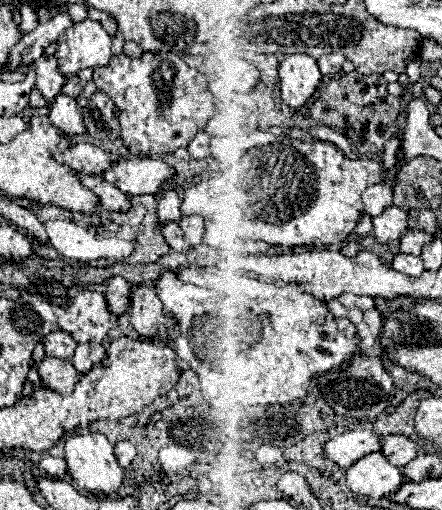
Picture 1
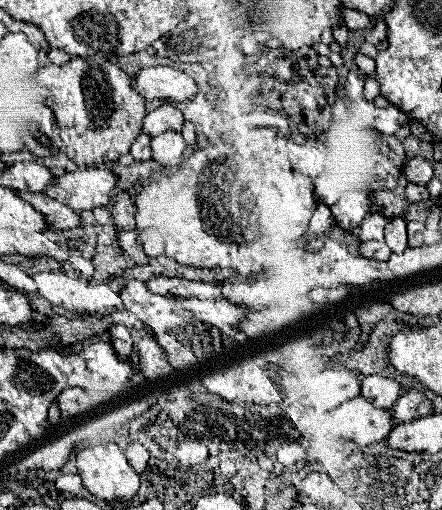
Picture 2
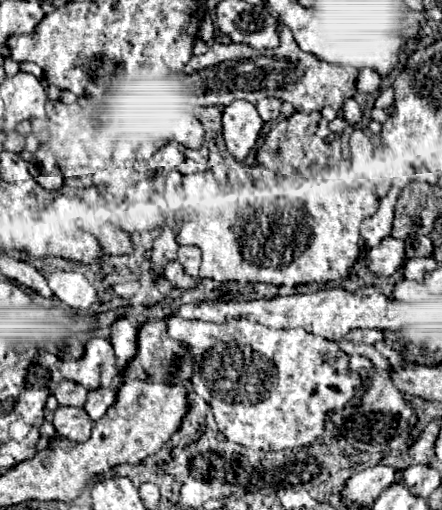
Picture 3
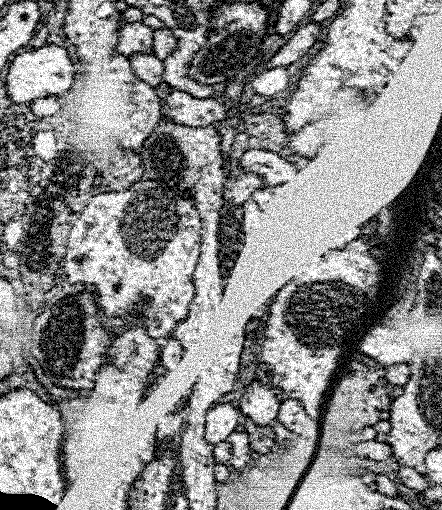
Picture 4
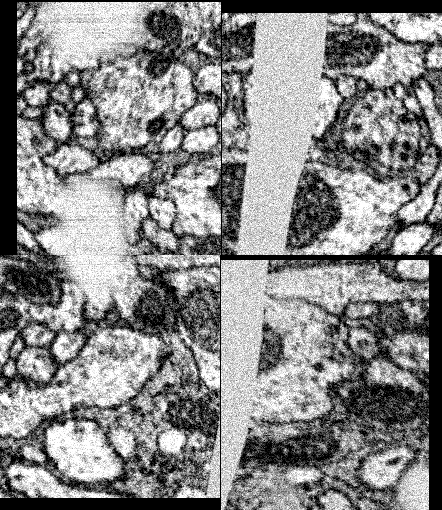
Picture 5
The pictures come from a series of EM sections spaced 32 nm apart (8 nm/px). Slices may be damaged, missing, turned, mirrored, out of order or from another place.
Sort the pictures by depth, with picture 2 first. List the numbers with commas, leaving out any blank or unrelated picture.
2, 1, 3, 5, 4

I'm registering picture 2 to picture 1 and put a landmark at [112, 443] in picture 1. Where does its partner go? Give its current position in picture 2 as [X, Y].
[123, 451]

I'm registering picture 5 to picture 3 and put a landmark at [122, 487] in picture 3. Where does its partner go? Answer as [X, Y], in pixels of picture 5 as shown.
[85, 428]

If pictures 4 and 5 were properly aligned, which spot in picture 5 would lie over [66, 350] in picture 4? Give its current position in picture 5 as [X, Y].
[396, 398]

